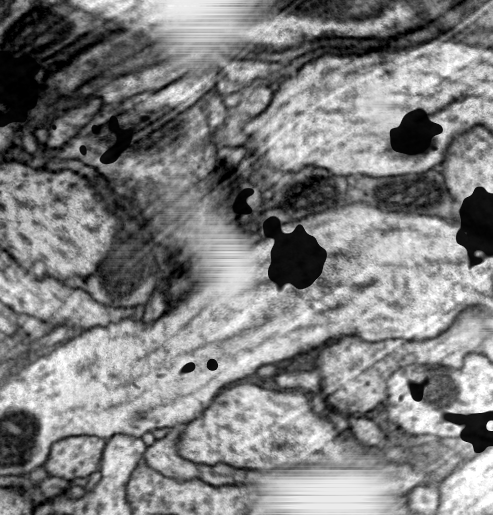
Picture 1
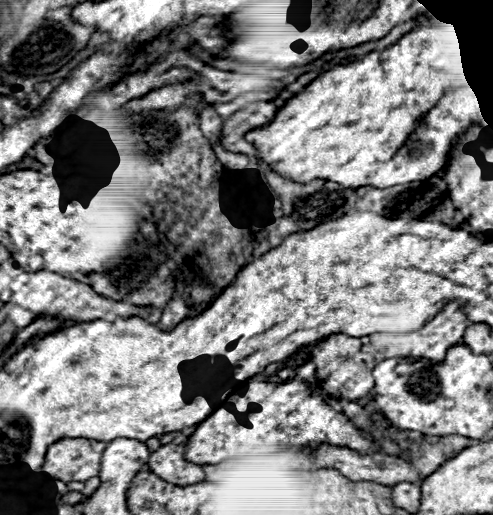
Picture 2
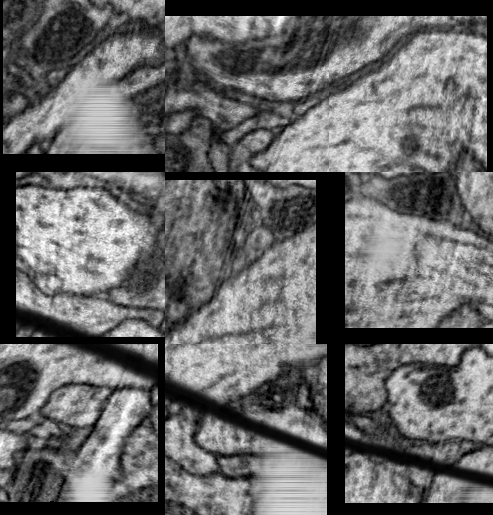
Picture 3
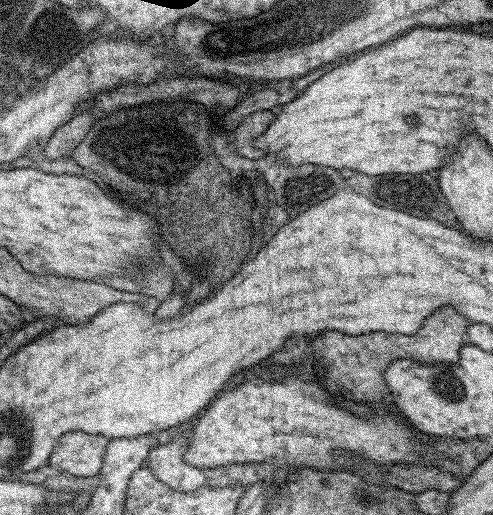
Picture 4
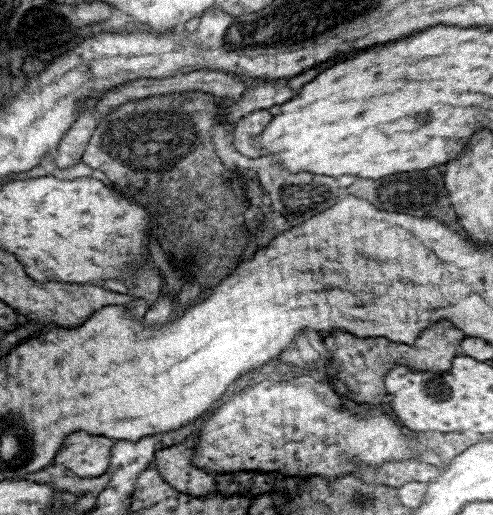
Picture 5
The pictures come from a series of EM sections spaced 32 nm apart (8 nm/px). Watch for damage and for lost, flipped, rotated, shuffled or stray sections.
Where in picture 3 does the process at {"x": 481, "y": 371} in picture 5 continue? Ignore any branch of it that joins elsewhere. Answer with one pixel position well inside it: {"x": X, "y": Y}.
{"x": 469, "y": 400}

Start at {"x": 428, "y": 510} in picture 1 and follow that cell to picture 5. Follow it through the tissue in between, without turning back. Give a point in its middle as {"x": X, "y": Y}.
{"x": 412, "y": 494}

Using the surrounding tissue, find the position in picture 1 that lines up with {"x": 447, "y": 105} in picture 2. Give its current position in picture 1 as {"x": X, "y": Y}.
{"x": 454, "y": 111}

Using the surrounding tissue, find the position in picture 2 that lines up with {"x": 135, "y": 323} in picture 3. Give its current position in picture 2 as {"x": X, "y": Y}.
{"x": 126, "y": 318}

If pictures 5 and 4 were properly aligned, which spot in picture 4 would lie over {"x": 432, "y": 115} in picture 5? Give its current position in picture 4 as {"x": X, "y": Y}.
{"x": 420, "y": 119}

